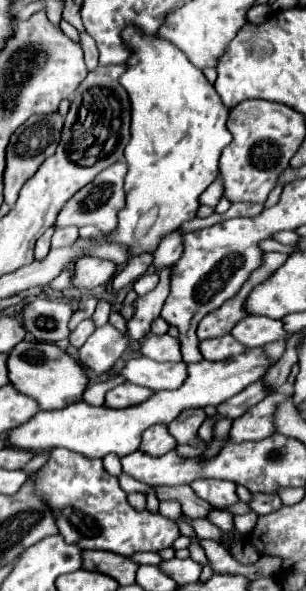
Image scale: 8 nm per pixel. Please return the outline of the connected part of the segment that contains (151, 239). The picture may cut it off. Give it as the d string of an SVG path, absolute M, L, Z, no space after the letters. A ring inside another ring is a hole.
M127 26L121 32L121 36L131 50L131 56L125 62L127 70L119 78L121 86L127 90L131 100L131 140L125 148L125 158L129 164L129 172L125 176L127 204L119 212L119 224L115 232L105 236L105 242L127 244L131 248L131 256L139 256L141 252L155 252L157 244L167 234L179 228L185 220L195 218L199 208L199 196L217 178L219 156L221 150L231 142L231 132L225 126L229 110L219 100L219 94L215 92L213 84L203 76L199 68L195 68L187 60L187 56L179 48L175 48L169 40L163 40L159 36L145 36L145 32L135 26ZM155 206L155 222L143 236L135 238L139 218Z

